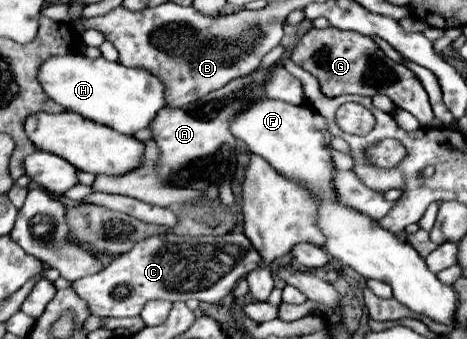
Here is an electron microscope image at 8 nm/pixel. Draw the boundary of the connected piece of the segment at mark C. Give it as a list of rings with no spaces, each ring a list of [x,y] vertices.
[[[160,233],[146,237],[134,245],[128,253],[114,257],[114,261],[104,267],[100,273],[78,279],[72,287],[76,293],[88,301],[92,315],[98,317],[134,317],[140,315],[142,307],[150,299],[166,299],[166,301],[188,301],[198,299],[204,303],[218,303],[226,295],[232,293],[234,285],[246,277],[260,263],[258,251],[252,247],[244,233],[226,233],[226,235],[206,235],[206,237],[186,237],[174,233]]]

